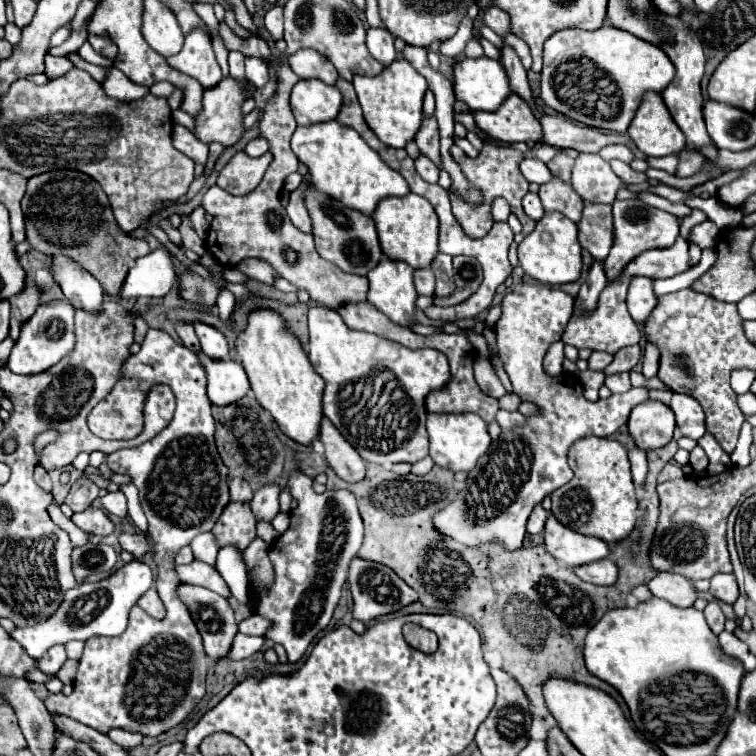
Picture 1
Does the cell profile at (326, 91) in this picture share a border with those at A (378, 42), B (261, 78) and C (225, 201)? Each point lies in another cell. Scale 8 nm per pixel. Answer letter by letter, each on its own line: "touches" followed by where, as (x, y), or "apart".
A: apart
B: apart
C: touches (288, 103)

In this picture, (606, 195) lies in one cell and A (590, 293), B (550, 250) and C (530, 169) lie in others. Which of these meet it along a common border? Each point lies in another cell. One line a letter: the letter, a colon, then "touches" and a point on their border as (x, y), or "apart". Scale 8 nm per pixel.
A: apart
B: apart
C: apart

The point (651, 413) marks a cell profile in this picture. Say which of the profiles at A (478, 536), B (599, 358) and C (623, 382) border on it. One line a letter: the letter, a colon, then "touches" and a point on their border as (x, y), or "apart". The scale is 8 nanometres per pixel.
A: touches (633, 407)
B: apart
C: apart

